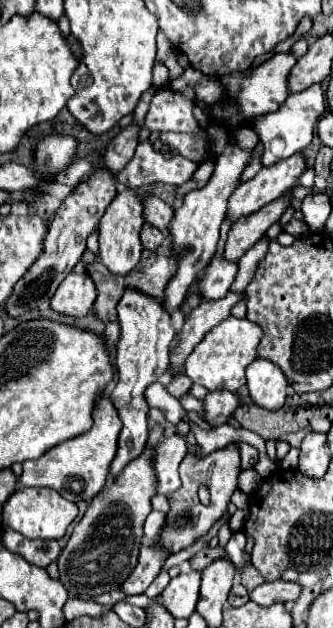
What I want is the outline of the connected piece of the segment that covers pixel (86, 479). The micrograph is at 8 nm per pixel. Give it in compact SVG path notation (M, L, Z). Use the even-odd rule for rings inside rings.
M104 396L96 410L94 410L94 426L88 434L82 434L74 440L68 440L66 444L58 444L58 448L50 448L42 458L38 460L26 460L24 462L24 474L18 478L20 488L54 488L60 496L64 496L70 502L80 500L92 500L104 486L110 462L116 456L116 444L118 444L118 432L120 432L120 420L118 412L114 412L114 406Z

